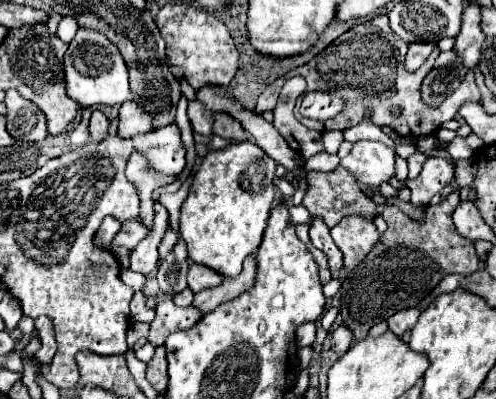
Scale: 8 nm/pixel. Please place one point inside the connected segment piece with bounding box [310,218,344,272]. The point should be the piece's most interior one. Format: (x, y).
(319, 233)

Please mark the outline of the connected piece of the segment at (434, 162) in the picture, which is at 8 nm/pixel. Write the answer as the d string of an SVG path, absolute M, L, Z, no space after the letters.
M430 156L424 162L422 172L414 180L406 180L408 188L412 190L412 204L416 206L428 204L434 194L438 194L440 190L444 190L444 186L450 186L454 182L454 174L456 174L454 162Z

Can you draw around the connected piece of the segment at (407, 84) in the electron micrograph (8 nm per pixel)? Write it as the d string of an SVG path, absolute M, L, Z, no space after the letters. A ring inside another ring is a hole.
M376 16L366 24L358 24L354 28L350 28L348 32L344 32L340 38L336 38L332 44L328 44L318 56L314 56L308 64L298 66L294 70L290 70L288 74L284 74L282 78L278 78L276 82L272 82L258 98L256 104L256 112L262 114L266 110L272 110L276 106L278 94L282 84L292 78L292 76L304 76L308 82L308 92L310 90L322 90L322 92L332 92L332 94L340 94L344 100L348 100L348 120L334 120L334 124L338 124L338 128L324 128L324 122L320 120L310 120L300 116L300 122L308 128L318 128L322 130L346 130L350 126L356 126L364 120L366 110L370 112L370 120L378 126L384 128L388 126L390 130L394 130L400 138L422 138L422 136L430 136L436 134L436 130L452 120L458 110L460 104L464 104L464 100L472 100L472 102L480 102L480 90L474 84L474 74L472 70L466 72L464 80L460 82L460 86L456 88L456 92L452 96L448 96L448 100L440 106L440 108L426 108L420 102L420 80L428 74L428 70L432 70L436 58L440 56L440 48L436 46L434 52L428 56L428 60L416 70L416 72L406 72L402 62L404 62L404 54L406 54L408 44L402 42L392 28L388 26L388 16ZM392 106L400 106L404 112L400 118L392 118L390 116L390 108Z

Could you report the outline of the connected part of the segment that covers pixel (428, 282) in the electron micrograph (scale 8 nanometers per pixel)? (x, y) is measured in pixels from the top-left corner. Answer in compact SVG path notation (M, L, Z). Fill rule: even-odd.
M450 194L440 204L426 206L424 220L414 220L396 206L386 206L382 216L388 230L380 236L372 252L346 274L340 288L340 316L356 340L366 338L374 324L388 320L392 314L418 306L424 300L424 288L428 296L446 274L474 274L480 268L472 240L460 236L454 228L452 212L458 204L460 196Z

